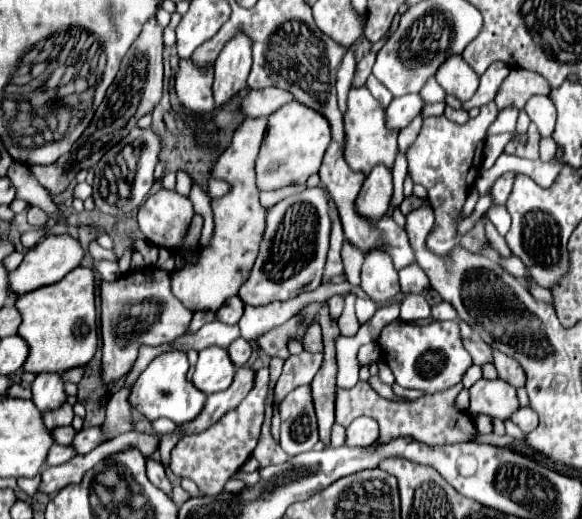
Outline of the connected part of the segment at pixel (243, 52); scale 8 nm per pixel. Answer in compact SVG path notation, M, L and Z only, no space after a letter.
M237 33L223 45L215 61L213 83L215 105L223 105L237 91L247 87L249 69L251 69L251 41L249 37L245 37L245 33Z

